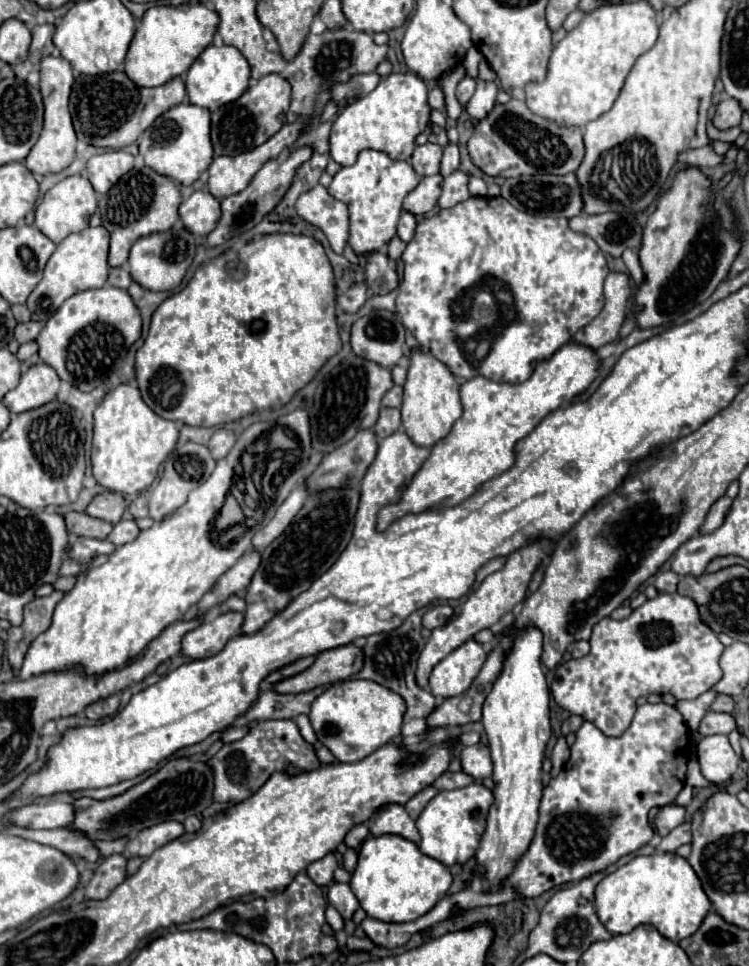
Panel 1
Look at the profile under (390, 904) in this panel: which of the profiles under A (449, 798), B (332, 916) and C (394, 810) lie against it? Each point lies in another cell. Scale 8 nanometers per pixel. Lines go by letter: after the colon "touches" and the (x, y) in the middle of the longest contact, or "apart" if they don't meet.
A: touches (432, 857)
B: apart
C: touches (397, 834)

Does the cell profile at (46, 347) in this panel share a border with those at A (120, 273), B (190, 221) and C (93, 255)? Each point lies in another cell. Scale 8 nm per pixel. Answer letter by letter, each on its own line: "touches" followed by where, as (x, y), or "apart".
A: touches (116, 286)
B: apart
C: touches (69, 297)

